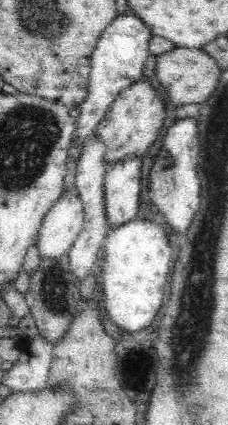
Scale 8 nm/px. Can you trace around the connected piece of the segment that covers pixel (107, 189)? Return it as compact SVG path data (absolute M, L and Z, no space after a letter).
M128 155L104 172L103 206L107 227L120 227L136 219L142 158Z

